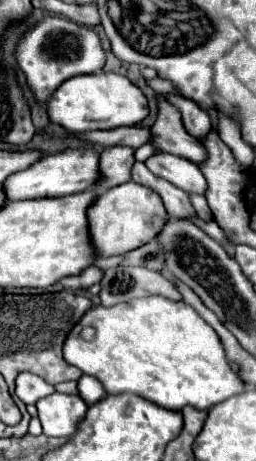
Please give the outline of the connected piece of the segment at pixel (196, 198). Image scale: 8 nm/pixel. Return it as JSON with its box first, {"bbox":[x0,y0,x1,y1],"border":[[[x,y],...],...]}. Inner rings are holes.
{"bbox":[189,194,213,222],"border":[[[190,194],[189,197],[193,207],[196,209],[195,211],[197,215],[201,217],[201,219],[206,222],[213,220],[213,216],[205,196],[203,197],[203,195]]]}

